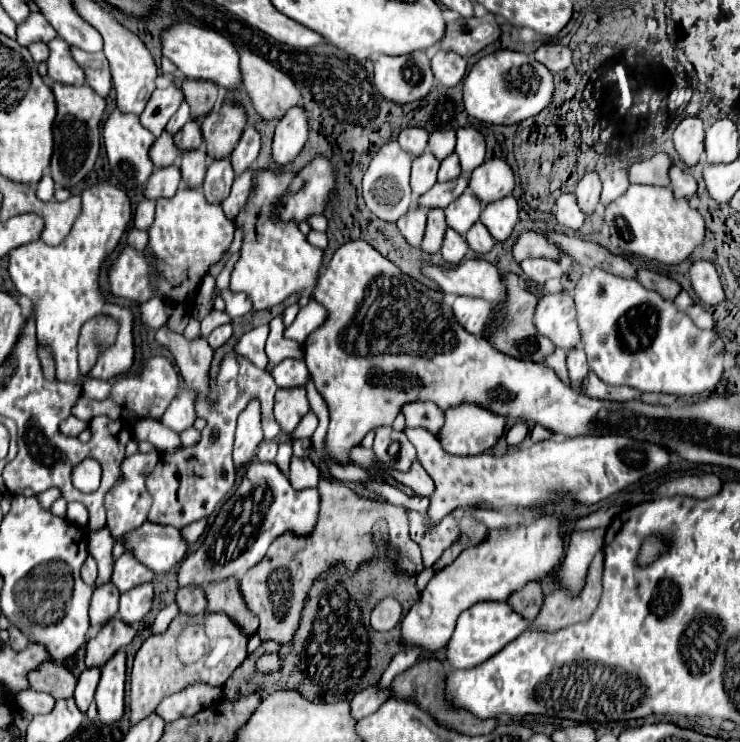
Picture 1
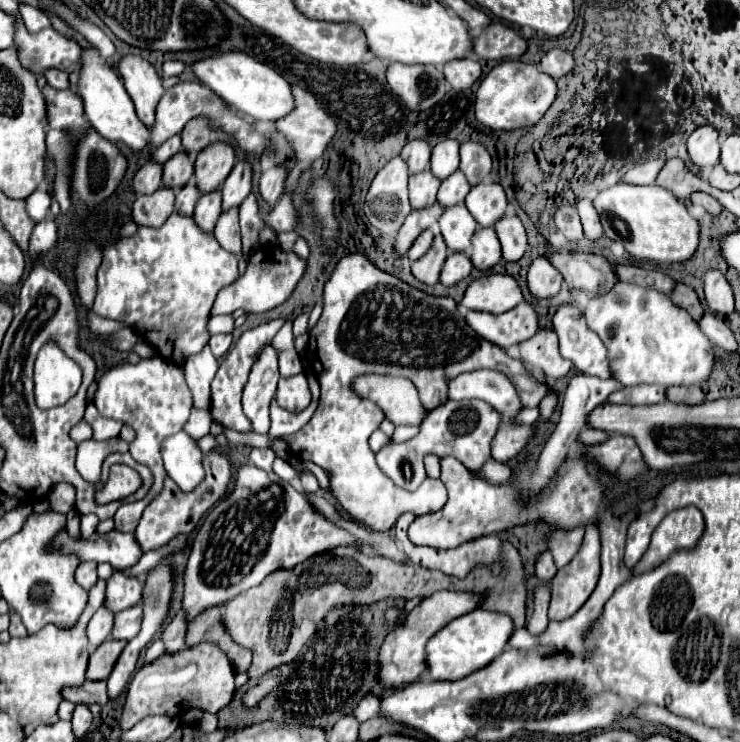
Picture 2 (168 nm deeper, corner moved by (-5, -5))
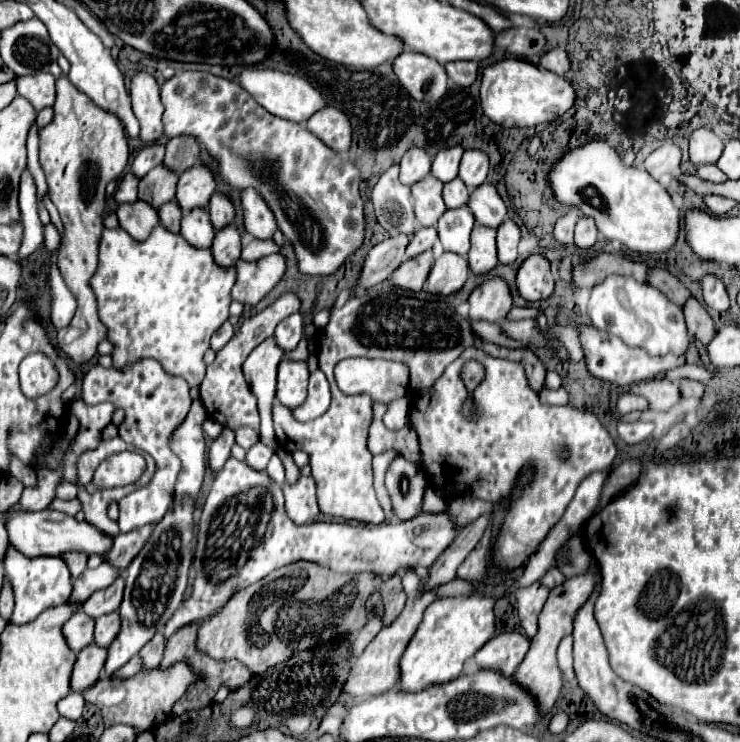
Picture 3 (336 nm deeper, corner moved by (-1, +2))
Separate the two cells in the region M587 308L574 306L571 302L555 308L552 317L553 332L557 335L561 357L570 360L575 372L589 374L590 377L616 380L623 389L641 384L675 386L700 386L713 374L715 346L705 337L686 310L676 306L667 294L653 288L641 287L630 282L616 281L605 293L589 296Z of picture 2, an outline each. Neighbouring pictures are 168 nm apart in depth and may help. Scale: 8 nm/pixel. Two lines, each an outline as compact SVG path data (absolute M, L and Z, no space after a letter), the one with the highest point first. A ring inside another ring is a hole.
M616 281L615 285L605 293L589 296L587 308L583 306L583 317L586 326L597 333L608 350L608 363L611 364L611 378L623 389L629 390L632 386L641 384L675 386L700 386L707 382L713 374L715 362L715 346L705 337L686 310L676 306L667 294L662 294L653 288L641 287L630 282Z
M571 302L555 308L552 317L553 332L557 335L561 357L570 360L575 372L589 374L590 377L611 378L611 364L608 363L608 350L598 334L586 326L581 306Z

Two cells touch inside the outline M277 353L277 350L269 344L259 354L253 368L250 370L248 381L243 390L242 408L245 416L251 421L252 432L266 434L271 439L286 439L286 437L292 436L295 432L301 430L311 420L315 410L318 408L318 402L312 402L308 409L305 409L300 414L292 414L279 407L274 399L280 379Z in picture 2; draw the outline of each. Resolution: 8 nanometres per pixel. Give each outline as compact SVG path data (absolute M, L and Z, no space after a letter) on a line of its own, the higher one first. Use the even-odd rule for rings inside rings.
M271 344L263 348L243 390L243 412L251 421L252 432L257 434L268 435L270 430L270 403L280 379L277 353Z
M273 399L270 403L270 430L268 430L268 436L271 439L286 439L286 437L292 436L311 420L317 408L318 402L314 401L308 409L300 414L292 414L284 408L280 408Z

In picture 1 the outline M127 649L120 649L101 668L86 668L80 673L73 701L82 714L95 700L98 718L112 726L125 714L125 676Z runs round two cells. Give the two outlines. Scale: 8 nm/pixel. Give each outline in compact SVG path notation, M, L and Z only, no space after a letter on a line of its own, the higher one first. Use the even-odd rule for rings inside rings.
M120 649L101 667L101 677L95 692L98 718L112 726L125 714L125 676L127 649Z
M86 668L80 673L73 693L73 701L82 714L86 714L88 706L95 700L95 692L99 679L101 677L101 668Z

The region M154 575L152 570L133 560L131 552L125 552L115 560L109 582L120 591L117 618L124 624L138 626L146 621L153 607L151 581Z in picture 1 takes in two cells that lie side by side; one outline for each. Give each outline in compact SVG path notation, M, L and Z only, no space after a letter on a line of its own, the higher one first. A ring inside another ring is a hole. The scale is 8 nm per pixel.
M125 552L115 560L109 582L118 588L120 594L124 594L138 585L151 582L154 575L152 570L133 560L131 552Z
M151 582L138 585L127 593L121 594L117 618L124 621L124 624L138 626L146 621L153 607L153 597L154 590Z

